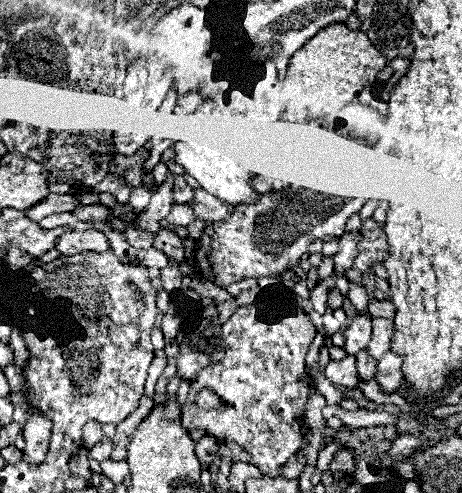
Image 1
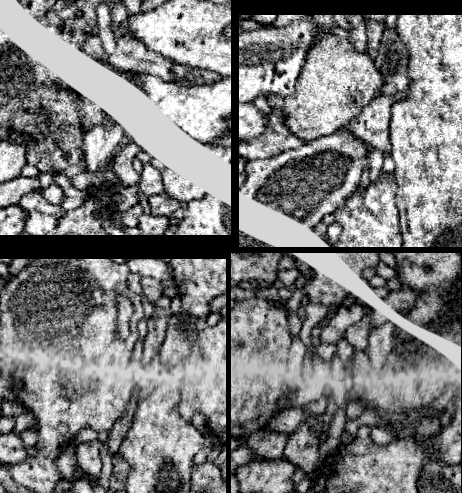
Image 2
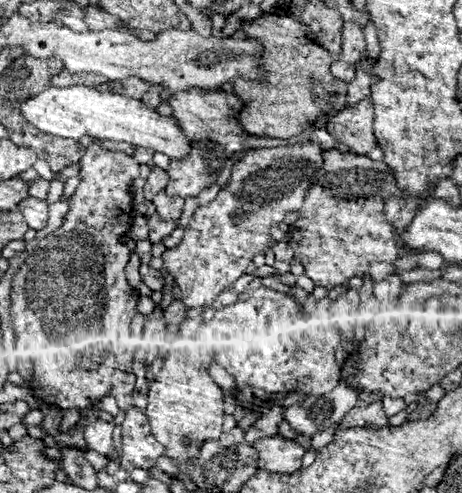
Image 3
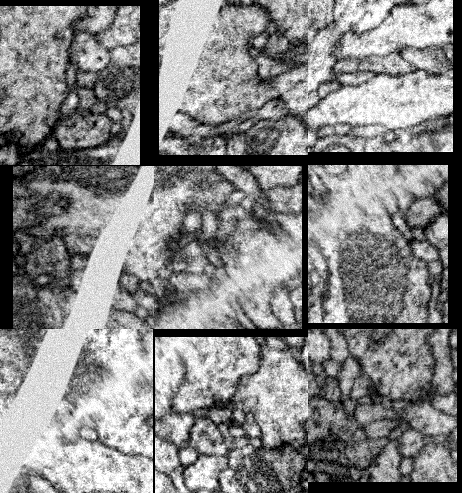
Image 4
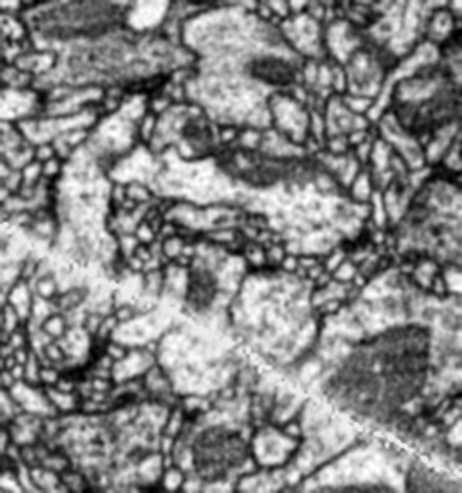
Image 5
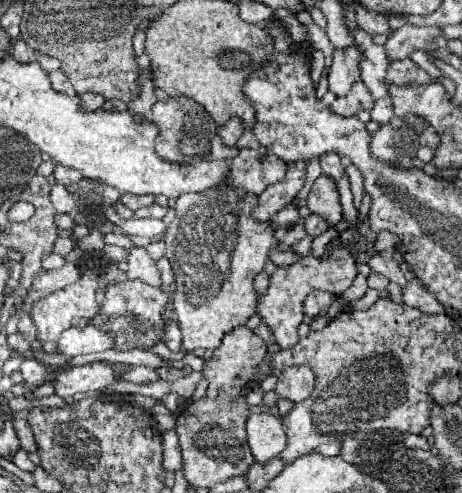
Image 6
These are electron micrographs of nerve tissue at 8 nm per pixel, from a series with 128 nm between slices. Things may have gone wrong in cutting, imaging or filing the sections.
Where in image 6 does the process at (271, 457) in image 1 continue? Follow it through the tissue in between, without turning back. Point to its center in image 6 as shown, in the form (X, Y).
(282, 309)

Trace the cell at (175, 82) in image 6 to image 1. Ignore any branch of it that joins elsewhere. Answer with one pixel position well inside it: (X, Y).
(330, 69)

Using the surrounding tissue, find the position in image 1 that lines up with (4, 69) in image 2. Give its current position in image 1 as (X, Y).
(30, 55)

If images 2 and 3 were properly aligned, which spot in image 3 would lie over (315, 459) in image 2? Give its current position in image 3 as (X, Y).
(330, 440)

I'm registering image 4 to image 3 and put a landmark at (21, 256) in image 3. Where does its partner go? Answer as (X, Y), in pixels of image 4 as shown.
(426, 261)

